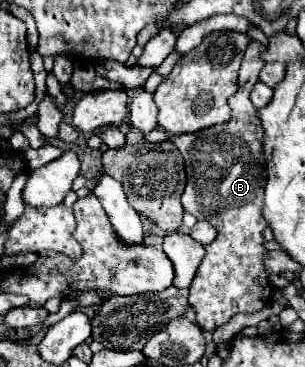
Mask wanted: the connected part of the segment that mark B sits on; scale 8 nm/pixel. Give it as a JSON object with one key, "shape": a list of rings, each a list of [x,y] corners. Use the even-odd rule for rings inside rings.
{"shape":[[[250,42],[244,52],[244,60],[240,66],[240,90],[238,90],[238,94],[234,94],[230,98],[232,116],[226,124],[206,128],[202,132],[194,132],[194,134],[180,134],[180,136],[172,138],[184,156],[186,174],[188,174],[186,190],[182,194],[182,206],[186,212],[194,214],[198,220],[208,220],[218,230],[216,240],[206,246],[204,262],[200,264],[200,268],[196,272],[196,278],[190,286],[190,296],[188,296],[188,304],[196,314],[196,324],[204,332],[214,332],[220,324],[228,322],[238,312],[246,312],[246,314],[258,312],[276,296],[276,290],[268,282],[266,248],[262,246],[262,244],[266,244],[262,232],[264,232],[264,228],[268,228],[268,222],[262,216],[264,184],[266,184],[266,164],[264,164],[264,152],[262,152],[262,144],[260,144],[262,128],[260,128],[258,112],[250,102],[250,90],[252,90],[254,82],[258,80],[258,72],[264,68],[264,60],[260,58],[262,50],[264,50],[264,46],[260,42]]]}

